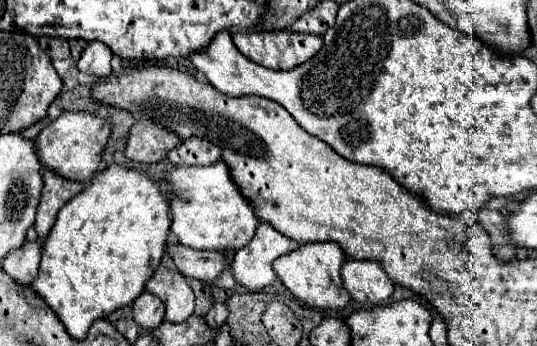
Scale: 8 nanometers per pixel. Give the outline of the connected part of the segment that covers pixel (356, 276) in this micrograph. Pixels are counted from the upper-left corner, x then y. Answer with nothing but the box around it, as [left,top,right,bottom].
[341,259,393,305]

